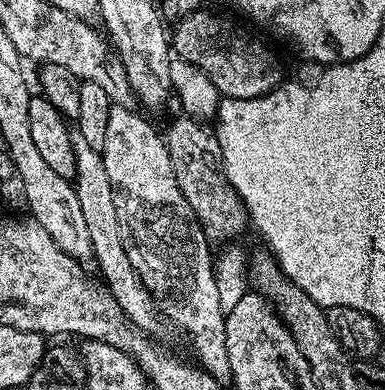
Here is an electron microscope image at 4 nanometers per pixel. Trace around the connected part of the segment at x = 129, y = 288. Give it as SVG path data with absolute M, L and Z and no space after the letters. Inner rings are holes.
M70 130L71 144L74 146L76 175L74 187L81 203L82 215L89 228L93 261L98 264L100 274L106 282L105 287L118 302L119 308L127 314L132 324L151 336L158 336L164 327L152 295L145 288L145 284L137 276L129 255L126 254L124 239L121 236L120 223L118 222L117 207L114 206L113 186L107 177L103 153L86 141L82 132Z

